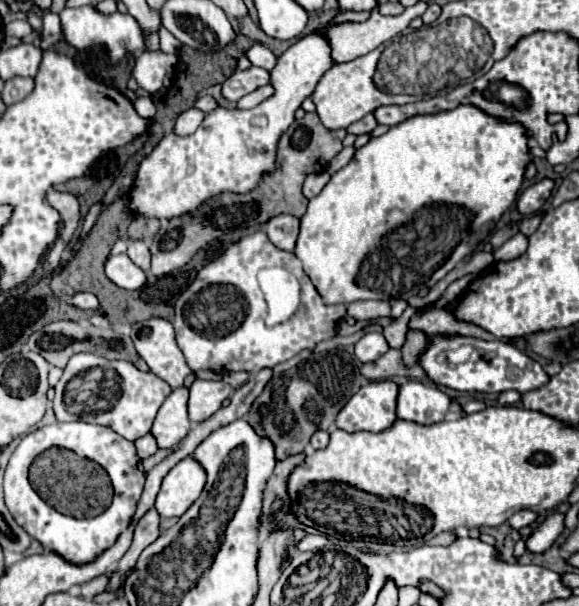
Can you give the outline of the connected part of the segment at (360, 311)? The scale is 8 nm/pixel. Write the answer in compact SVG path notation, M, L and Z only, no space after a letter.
M364 300L364 302L348 304L348 316L356 320L372 320L388 314L390 314L388 302L380 302L380 300Z

